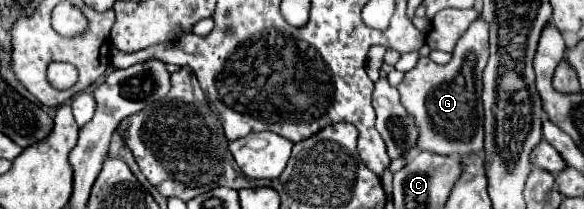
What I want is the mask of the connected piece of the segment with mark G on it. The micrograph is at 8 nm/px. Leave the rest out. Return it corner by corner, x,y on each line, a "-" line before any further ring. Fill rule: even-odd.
479,16
467,32
459,38
449,64
439,66
431,58
419,58
417,66
409,70
399,84
401,104
417,118
421,138
417,146
433,154
465,156
483,150
483,114
481,114
481,74
489,58
489,24

